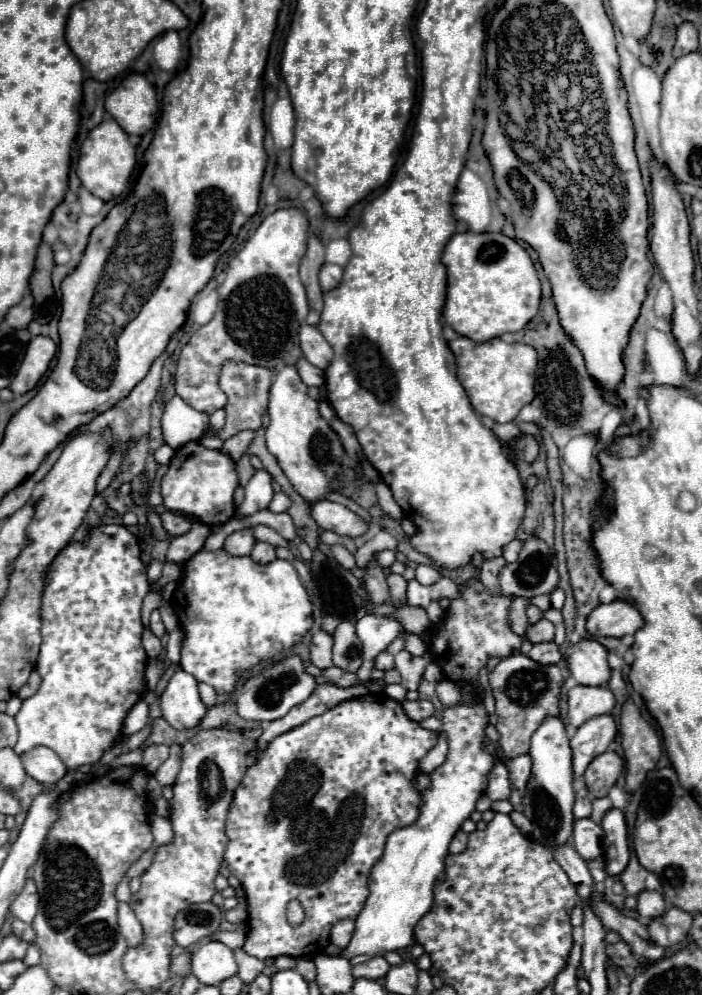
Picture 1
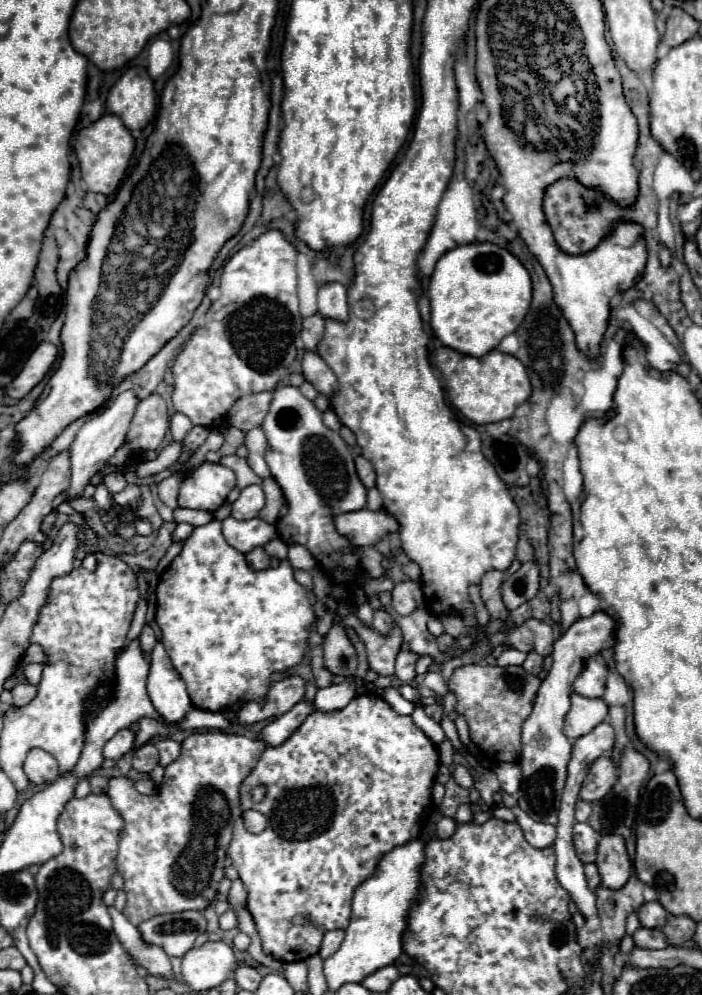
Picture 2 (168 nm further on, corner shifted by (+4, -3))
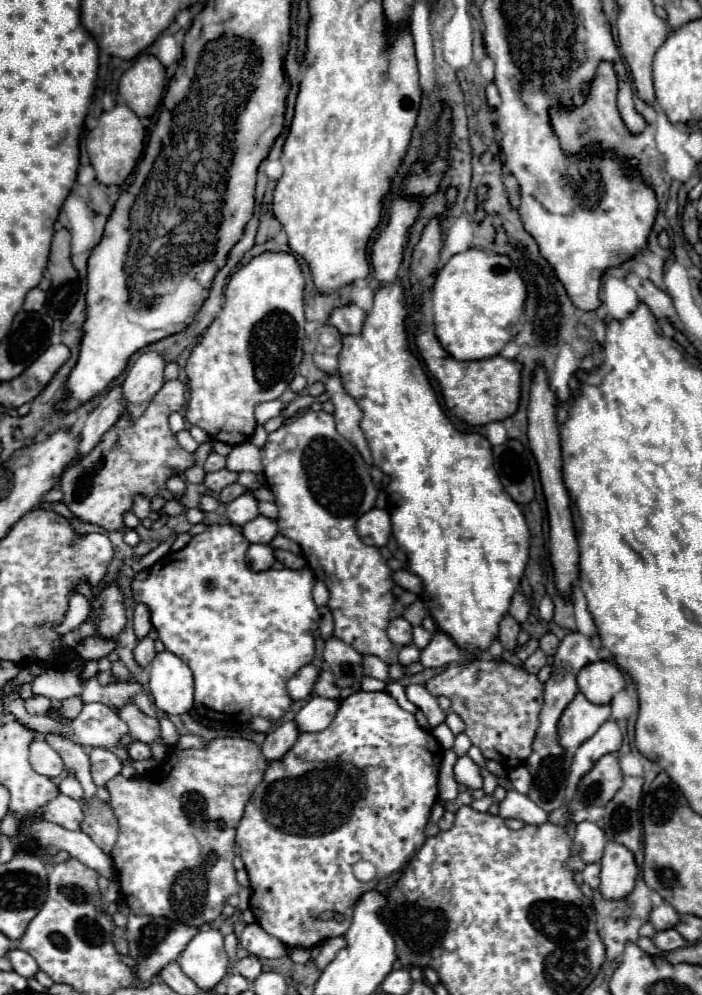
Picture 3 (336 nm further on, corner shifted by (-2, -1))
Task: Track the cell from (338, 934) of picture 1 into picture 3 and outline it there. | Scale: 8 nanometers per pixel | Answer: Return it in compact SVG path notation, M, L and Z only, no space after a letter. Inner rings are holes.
M338 936L338 938L328 938L328 940L322 944L320 956L316 958L316 966L318 966L320 970L324 970L324 968L334 960L334 956L338 954L338 950L344 948L344 944L346 944L346 940L344 940L342 936Z

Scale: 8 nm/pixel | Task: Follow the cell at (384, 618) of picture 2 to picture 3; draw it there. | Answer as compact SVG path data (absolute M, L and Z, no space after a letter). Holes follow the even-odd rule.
M394 618L388 624L388 638L398 644L398 646L406 646L412 642L412 626L410 622L406 622L404 618Z

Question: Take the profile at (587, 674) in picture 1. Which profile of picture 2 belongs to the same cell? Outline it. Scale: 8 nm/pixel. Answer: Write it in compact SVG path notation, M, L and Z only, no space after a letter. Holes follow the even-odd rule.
M594 656L590 662L586 662L586 668L574 682L574 692L586 696L586 698L602 698L604 686L606 686L608 668L600 656Z

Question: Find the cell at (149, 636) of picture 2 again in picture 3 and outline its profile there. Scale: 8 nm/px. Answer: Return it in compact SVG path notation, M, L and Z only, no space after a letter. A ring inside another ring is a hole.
M142 638L138 642L138 646L134 648L134 658L140 666L148 666L152 662L152 658L156 656L156 648L154 648L154 640L152 638Z

